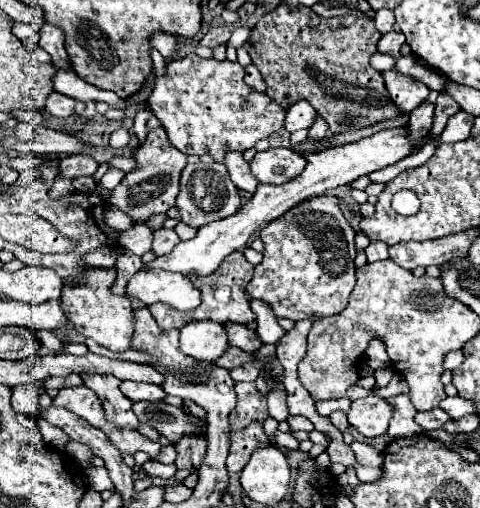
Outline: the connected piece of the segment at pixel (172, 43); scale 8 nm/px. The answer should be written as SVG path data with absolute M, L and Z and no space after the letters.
M158 31L156 33L156 39L150 39L150 45L156 47L164 57L174 57L174 51L178 49L176 47L176 37L174 35L168 35L164 31Z

